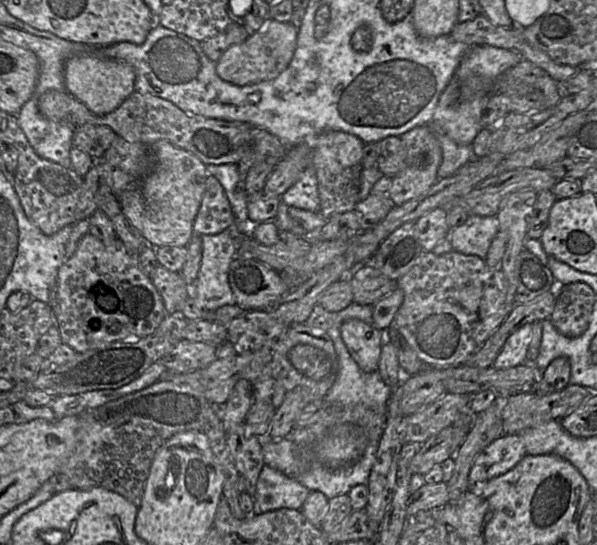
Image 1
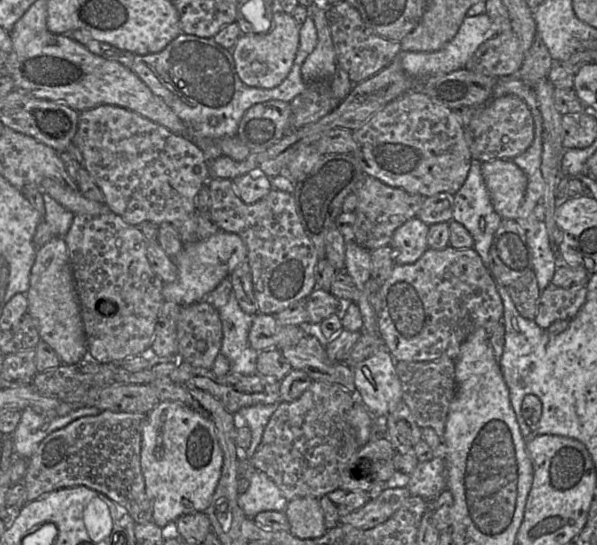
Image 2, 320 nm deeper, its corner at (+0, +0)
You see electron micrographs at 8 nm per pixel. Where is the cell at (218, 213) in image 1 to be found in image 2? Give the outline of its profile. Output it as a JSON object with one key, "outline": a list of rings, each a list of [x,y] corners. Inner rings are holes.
{"outline":[[[210,178],[206,186],[210,194],[209,214],[220,230],[238,234],[247,247],[247,262],[251,269],[253,294],[260,314],[275,315],[289,305],[305,299],[316,289],[315,269],[318,255],[306,235],[297,214],[293,194],[272,188],[253,204],[246,204],[238,195],[233,181],[227,178]]]}

